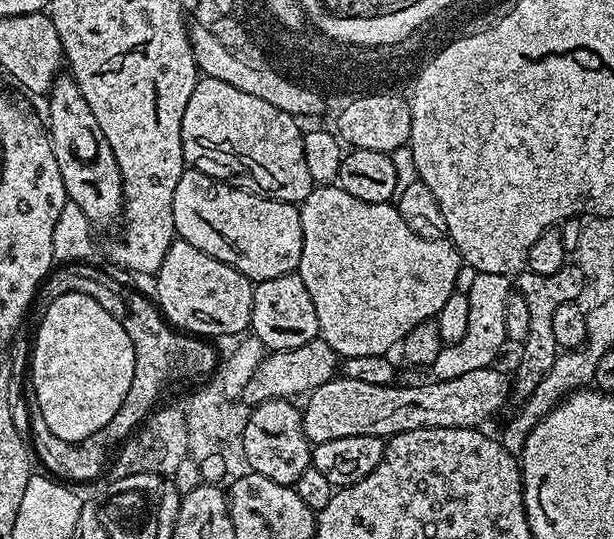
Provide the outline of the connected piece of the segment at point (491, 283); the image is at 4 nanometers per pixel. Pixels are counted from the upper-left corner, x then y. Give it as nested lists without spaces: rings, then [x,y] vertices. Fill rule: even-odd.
[[[478,273],[477,276],[475,276],[475,281],[471,283],[470,289],[468,288],[468,292],[466,293],[467,301],[468,301],[468,323],[467,323],[467,330],[464,331],[463,338],[460,339],[458,342],[454,344],[443,344],[438,350],[438,354],[436,355],[435,359],[433,362],[431,362],[428,366],[429,372],[432,371],[434,373],[432,374],[433,380],[436,381],[443,381],[444,379],[456,379],[456,375],[464,375],[468,371],[476,371],[477,369],[485,369],[487,366],[491,364],[490,361],[494,357],[494,352],[497,351],[498,348],[501,347],[502,344],[507,344],[508,338],[506,336],[506,331],[505,331],[505,323],[504,323],[504,315],[505,315],[505,299],[507,293],[511,292],[512,285],[509,280],[503,274],[501,273]]]

